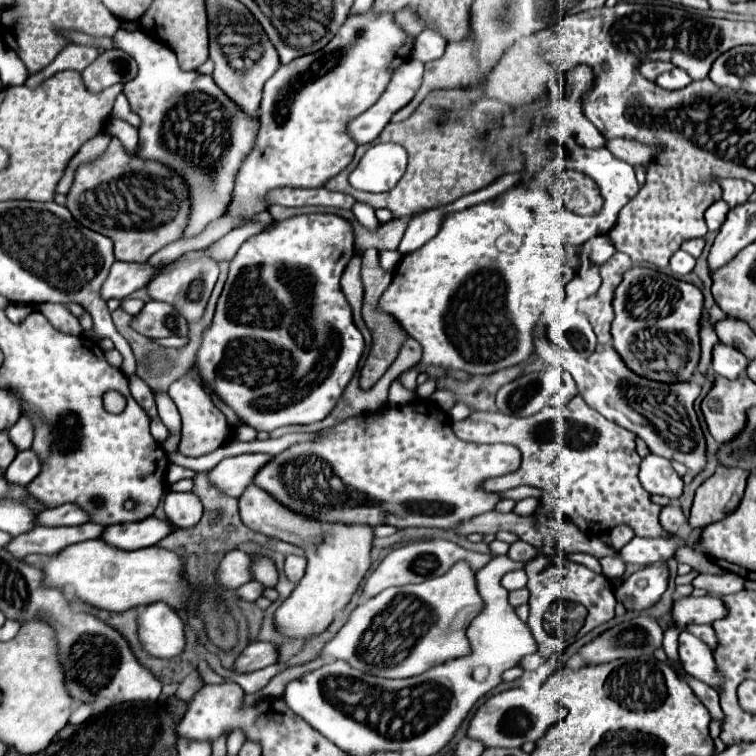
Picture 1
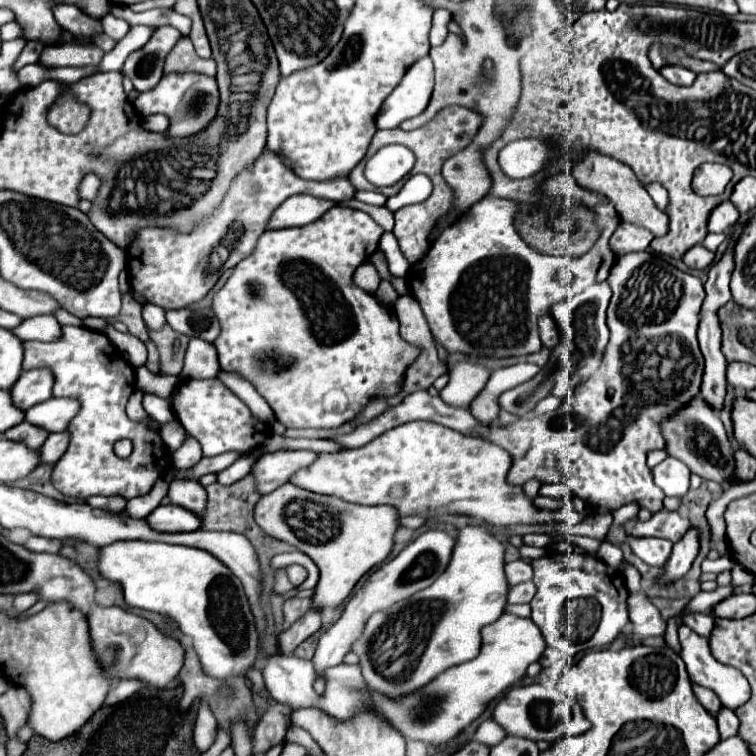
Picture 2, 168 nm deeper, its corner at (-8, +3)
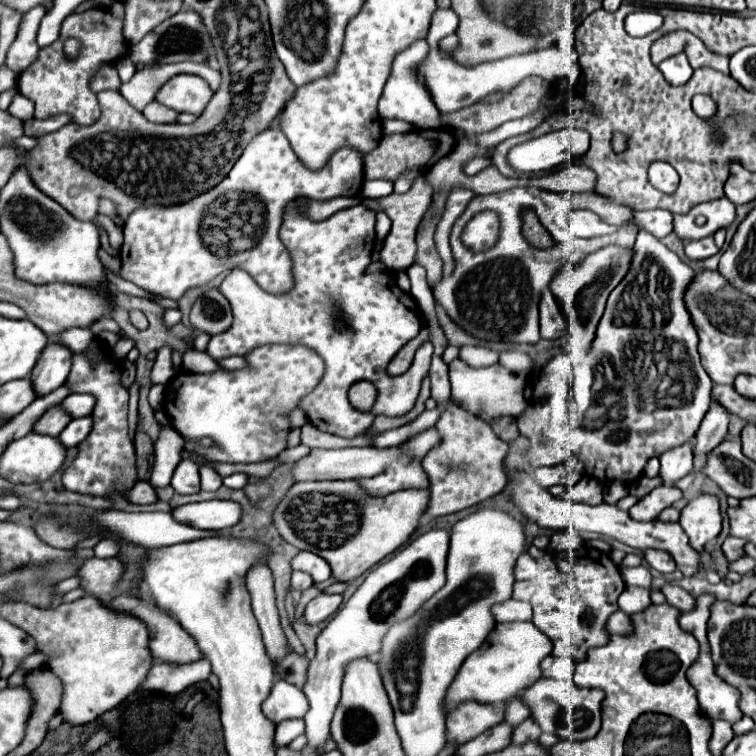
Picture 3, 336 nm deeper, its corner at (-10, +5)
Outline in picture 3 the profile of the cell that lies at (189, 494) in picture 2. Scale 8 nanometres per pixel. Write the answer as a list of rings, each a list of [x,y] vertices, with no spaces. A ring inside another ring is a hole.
[[[182,460],[172,476],[172,488],[178,494],[196,494],[200,492],[200,476],[198,476],[198,464],[192,460]]]

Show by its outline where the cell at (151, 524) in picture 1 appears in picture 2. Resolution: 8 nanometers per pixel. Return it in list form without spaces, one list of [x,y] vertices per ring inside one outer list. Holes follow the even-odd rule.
[[[174,504],[158,506],[146,520],[160,532],[194,532],[202,526],[202,518],[198,514]]]

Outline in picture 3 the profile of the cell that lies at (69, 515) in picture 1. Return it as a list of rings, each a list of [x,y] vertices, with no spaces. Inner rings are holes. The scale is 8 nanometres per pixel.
[[[140,480],[132,490],[126,492],[126,500],[130,504],[152,504],[158,500],[154,488],[146,482],[146,480]]]

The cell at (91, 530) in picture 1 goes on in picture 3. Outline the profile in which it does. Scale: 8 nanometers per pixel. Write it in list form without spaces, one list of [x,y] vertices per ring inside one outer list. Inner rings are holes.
[[[162,428],[160,438],[154,442],[154,466],[152,466],[152,476],[150,484],[158,488],[170,486],[170,478],[180,464],[180,450],[184,448],[182,436],[174,428]]]

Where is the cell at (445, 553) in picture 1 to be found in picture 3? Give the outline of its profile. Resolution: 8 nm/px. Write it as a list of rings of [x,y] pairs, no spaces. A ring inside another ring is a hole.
[[[430,530],[418,536],[406,548],[396,552],[390,560],[370,570],[362,586],[350,596],[350,600],[342,606],[342,610],[338,610],[328,620],[326,628],[320,632],[316,640],[316,656],[310,660],[308,678],[302,688],[310,702],[310,708],[304,716],[310,746],[322,746],[330,738],[328,728],[334,716],[334,708],[340,700],[340,684],[346,666],[352,660],[378,652],[384,632],[396,620],[412,616],[412,612],[416,612],[416,608],[420,608],[424,600],[428,600],[434,592],[438,592],[444,586],[448,544],[450,534],[446,530]]]

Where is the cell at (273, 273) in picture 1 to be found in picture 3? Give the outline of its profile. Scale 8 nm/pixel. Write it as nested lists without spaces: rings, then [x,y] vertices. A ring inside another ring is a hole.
[[[294,200],[286,206],[286,216],[280,228],[280,240],[290,252],[292,258],[292,276],[294,276],[294,288],[284,294],[270,294],[264,288],[256,284],[256,280],[242,268],[234,268],[224,282],[220,284],[220,292],[226,296],[232,308],[234,322],[232,326],[210,338],[206,352],[214,360],[222,360],[228,356],[246,356],[258,346],[266,344],[308,344],[310,350],[314,350],[326,364],[324,376],[320,384],[306,394],[298,408],[306,412],[308,422],[314,424],[322,432],[330,432],[336,436],[344,438],[354,438],[356,434],[364,432],[374,416],[386,414],[386,416],[402,416],[408,410],[412,410],[418,392],[420,392],[420,382],[430,370],[430,358],[432,358],[432,344],[422,344],[416,352],[414,364],[400,376],[390,376],[386,372],[388,362],[392,356],[412,338],[418,336],[420,332],[420,310],[416,302],[412,300],[410,294],[402,292],[396,284],[396,274],[394,272],[382,272],[382,274],[366,274],[366,266],[372,262],[372,248],[376,240],[376,212],[364,208],[362,204],[346,208],[330,216],[328,220],[322,222],[312,222],[296,212],[296,206],[300,200]],[[368,380],[376,386],[378,390],[378,400],[376,408],[370,412],[362,412],[354,408],[348,400],[348,390],[354,382]]]

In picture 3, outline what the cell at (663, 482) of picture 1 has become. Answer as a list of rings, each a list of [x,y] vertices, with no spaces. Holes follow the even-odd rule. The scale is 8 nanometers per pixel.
[[[692,442],[682,444],[678,448],[672,448],[660,456],[660,472],[658,476],[662,478],[664,486],[674,488],[678,480],[688,476],[694,468],[692,462]]]

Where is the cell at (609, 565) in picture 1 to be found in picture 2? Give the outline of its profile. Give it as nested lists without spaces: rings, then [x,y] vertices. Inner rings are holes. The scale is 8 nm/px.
[[[602,542],[602,544],[600,544],[600,550],[598,550],[598,558],[600,558],[602,562],[606,562],[608,566],[618,568],[620,562],[622,562],[622,550],[620,550],[618,546],[610,544],[610,542]]]

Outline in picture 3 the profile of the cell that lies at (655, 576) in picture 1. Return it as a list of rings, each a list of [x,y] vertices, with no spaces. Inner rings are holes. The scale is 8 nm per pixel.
[[[700,494],[690,500],[680,514],[680,524],[690,538],[690,546],[702,554],[706,550],[706,544],[714,540],[722,528],[718,498]]]

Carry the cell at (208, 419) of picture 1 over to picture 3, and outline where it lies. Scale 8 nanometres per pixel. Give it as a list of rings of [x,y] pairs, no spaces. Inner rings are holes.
[[[260,346],[252,350],[248,356],[248,368],[244,370],[220,370],[214,374],[194,374],[194,372],[180,372],[176,374],[168,384],[164,392],[164,412],[172,420],[172,426],[190,442],[186,442],[186,450],[198,452],[206,456],[208,460],[216,462],[262,462],[268,458],[278,456],[286,448],[286,436],[290,432],[288,414],[294,410],[300,402],[300,396],[306,396],[312,392],[312,386],[320,382],[320,376],[324,374],[324,362],[316,352],[304,346]],[[198,438],[212,438],[210,448],[202,448],[194,444]]]

